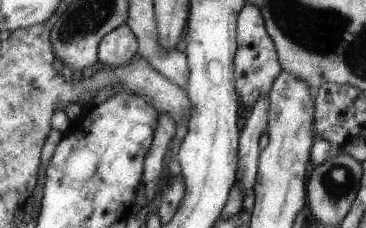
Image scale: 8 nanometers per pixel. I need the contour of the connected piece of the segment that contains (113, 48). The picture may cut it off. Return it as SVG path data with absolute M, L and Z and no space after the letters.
M123 23L101 39L98 56L101 66L123 66L138 51L137 38Z

